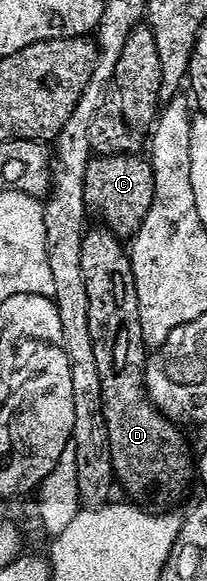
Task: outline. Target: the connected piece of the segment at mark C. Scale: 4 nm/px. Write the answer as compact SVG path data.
M115 153L112 156L92 155L85 166L83 197L88 209L100 216L102 223L120 238L130 237L149 214L155 193L155 175L146 155Z

